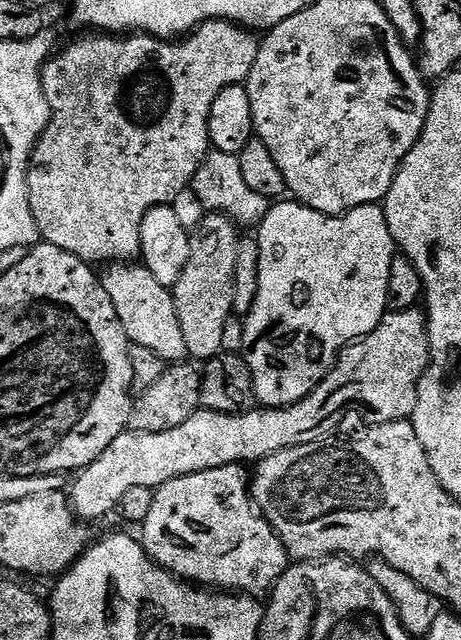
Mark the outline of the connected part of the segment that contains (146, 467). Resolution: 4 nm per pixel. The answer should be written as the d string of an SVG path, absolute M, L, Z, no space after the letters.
M420 308L411 310L393 310L385 314L384 319L366 337L360 338L350 346L341 350L336 362L332 365L324 381L302 400L293 406L283 406L277 410L271 408L253 408L242 414L227 414L217 410L195 410L178 428L170 428L166 432L142 432L127 429L123 434L94 460L86 469L75 475L76 483L70 486L70 501L76 517L104 518L119 507L122 495L130 488L156 487L174 480L178 476L190 476L194 472L206 472L210 468L235 466L237 464L255 464L274 452L282 452L286 448L294 448L302 444L319 442L336 426L336 418L340 418L351 406L361 406L369 423L403 422L411 419L418 400L418 384L428 366L428 320L425 311Z

